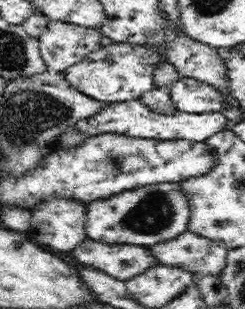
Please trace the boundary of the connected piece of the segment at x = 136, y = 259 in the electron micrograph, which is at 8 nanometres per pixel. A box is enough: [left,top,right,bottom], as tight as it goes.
[73,242,156,279]

